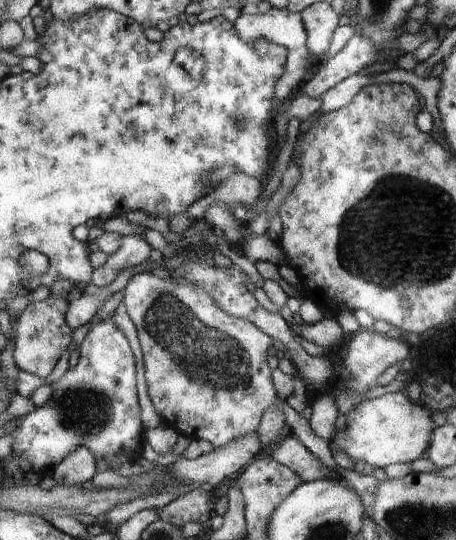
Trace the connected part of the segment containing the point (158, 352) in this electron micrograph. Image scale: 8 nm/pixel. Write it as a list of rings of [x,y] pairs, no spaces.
[[[154,271],[139,272],[130,278],[123,293],[123,303],[137,329],[143,352],[148,396],[163,427],[173,428],[190,441],[205,439],[216,448],[257,431],[264,414],[271,407],[281,407],[290,425],[289,432],[315,454],[323,465],[342,477],[357,492],[365,507],[365,513],[368,513],[368,505],[375,501],[375,491],[380,481],[372,475],[365,476],[338,466],[332,457],[330,442],[315,435],[309,421],[277,395],[276,386],[271,379],[271,369],[267,365],[267,351],[269,345],[273,345],[273,339],[269,339],[264,331],[249,320],[227,315],[205,289],[197,289],[189,281],[179,281]]]

